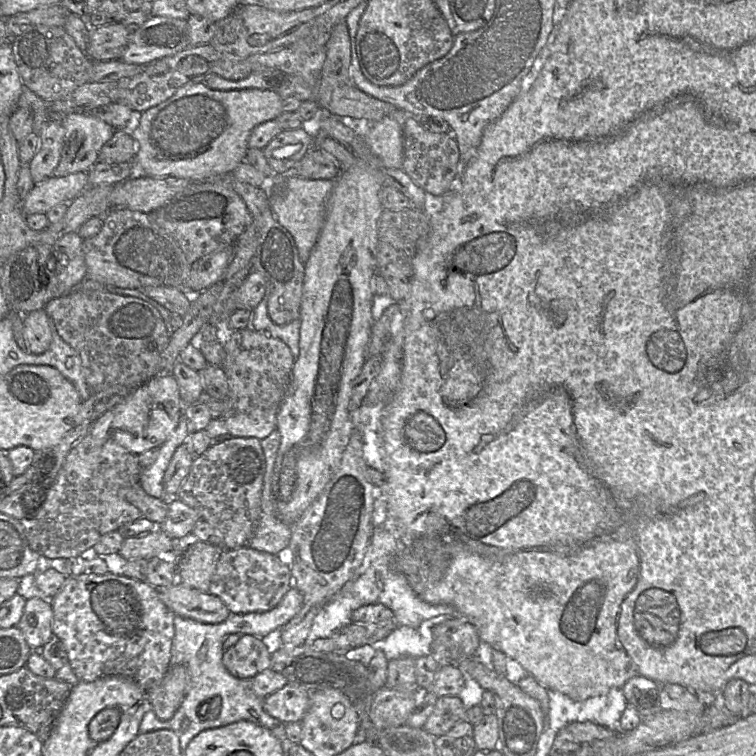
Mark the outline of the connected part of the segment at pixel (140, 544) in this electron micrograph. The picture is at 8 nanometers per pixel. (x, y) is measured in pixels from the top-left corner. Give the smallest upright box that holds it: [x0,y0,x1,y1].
[119,527,174,560]

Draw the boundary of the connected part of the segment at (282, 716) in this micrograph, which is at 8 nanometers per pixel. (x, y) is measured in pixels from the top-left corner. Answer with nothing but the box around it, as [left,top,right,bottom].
[264,683,310,722]

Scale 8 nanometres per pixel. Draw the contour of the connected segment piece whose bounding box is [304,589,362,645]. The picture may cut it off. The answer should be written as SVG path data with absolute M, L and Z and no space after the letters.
M341 589L315 616L304 644L312 645L319 638L330 638L334 633L352 623L352 612L362 603Z

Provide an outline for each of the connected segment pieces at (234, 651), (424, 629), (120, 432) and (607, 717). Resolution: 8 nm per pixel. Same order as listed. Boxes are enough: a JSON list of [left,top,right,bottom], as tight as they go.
[[222,635,271,680],[373,615,450,661],[110,374,183,455],[547,687,628,735]]

